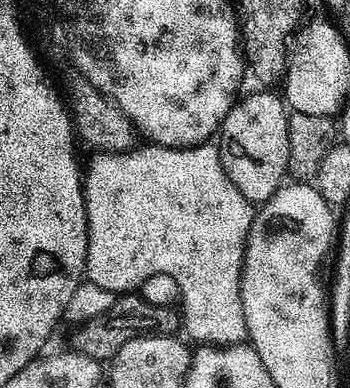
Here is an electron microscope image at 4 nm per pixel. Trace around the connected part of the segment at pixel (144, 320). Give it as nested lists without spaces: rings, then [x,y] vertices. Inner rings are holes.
[[[128,292],[116,297],[115,303],[103,315],[89,319],[74,331],[76,332],[74,349],[103,364],[114,358],[115,353],[121,348],[121,344],[125,344],[129,340],[141,338],[152,332],[174,335],[178,331],[175,329],[180,329],[180,326],[181,314],[178,309],[151,304],[149,300],[143,298],[142,293]]]

